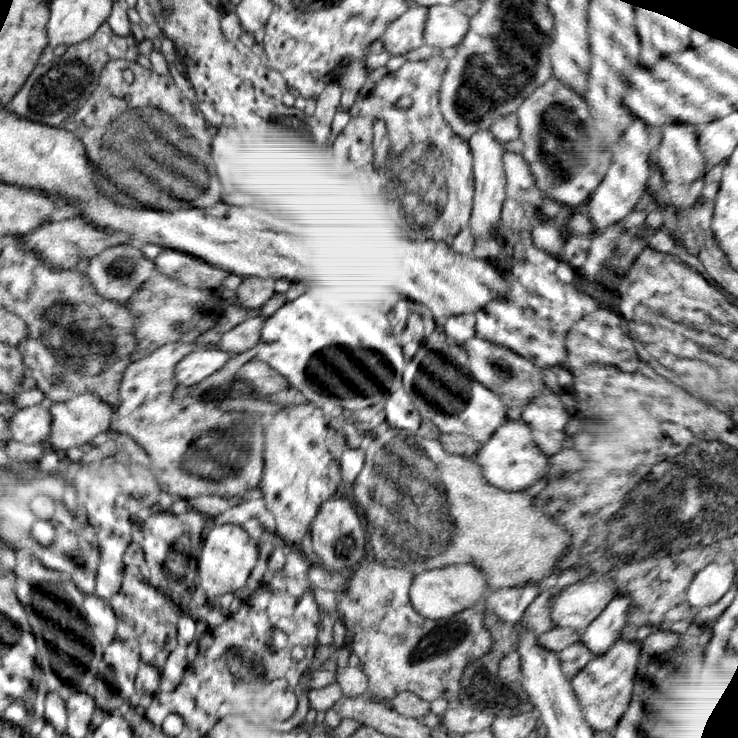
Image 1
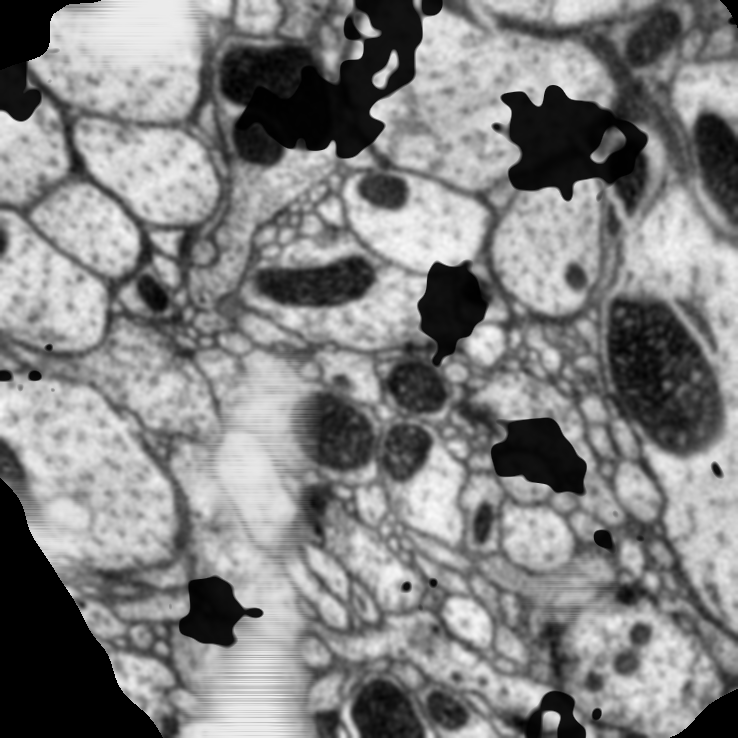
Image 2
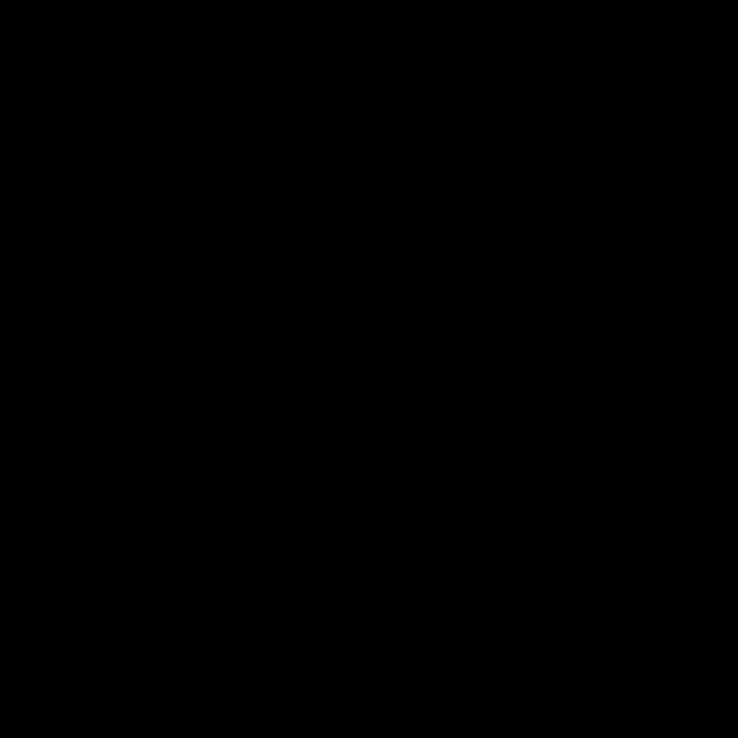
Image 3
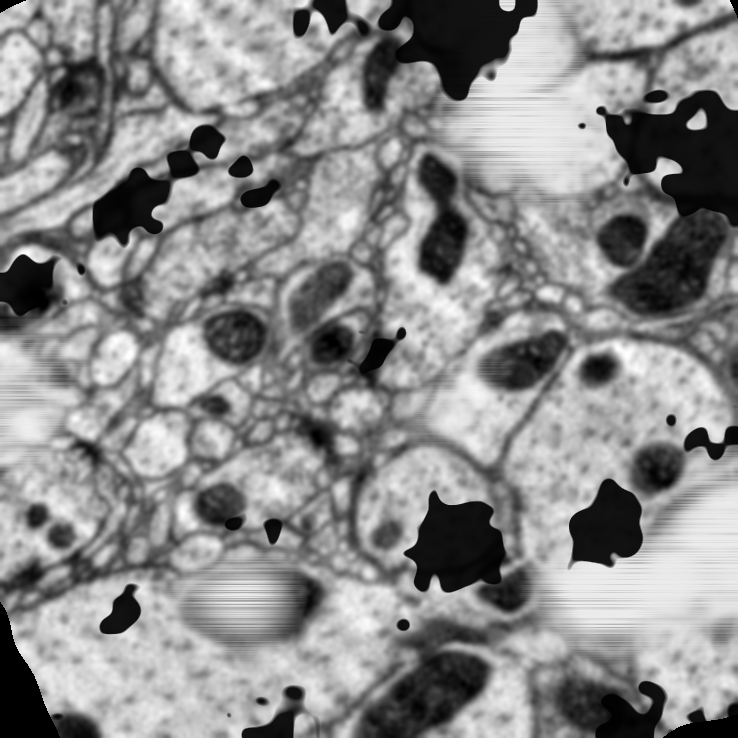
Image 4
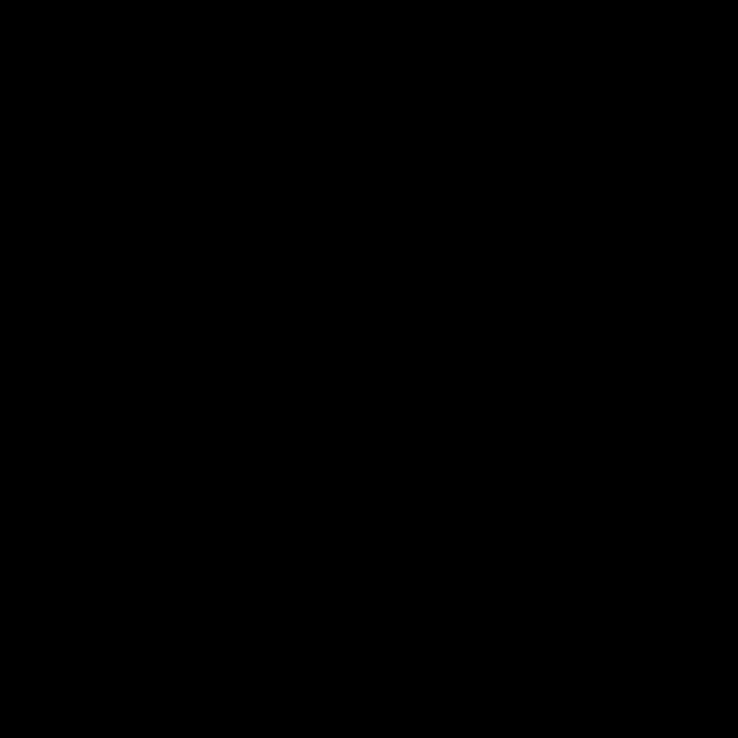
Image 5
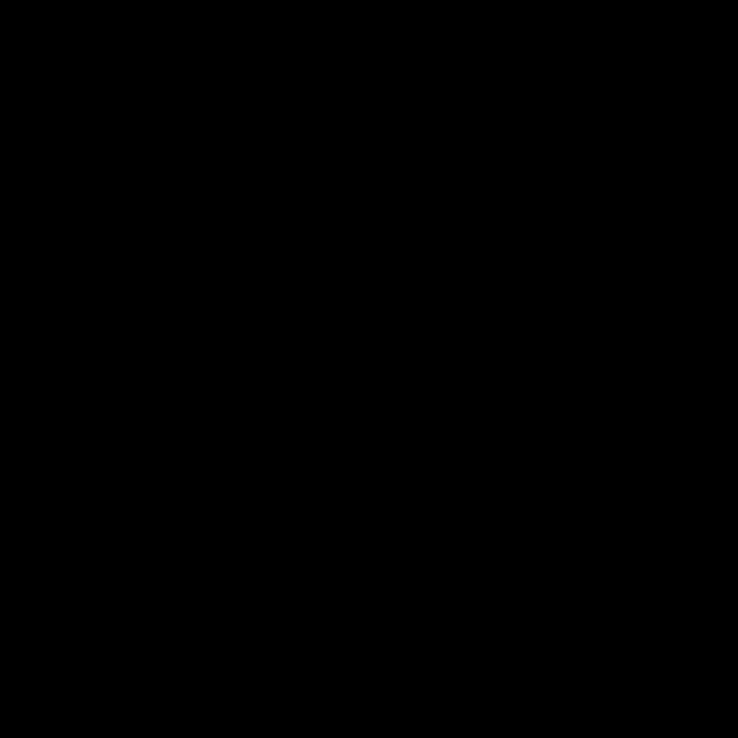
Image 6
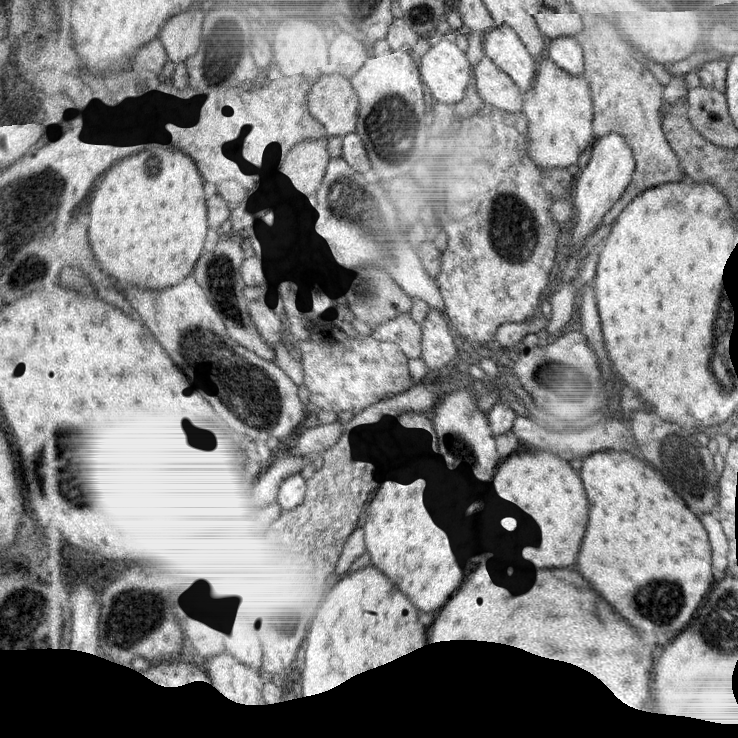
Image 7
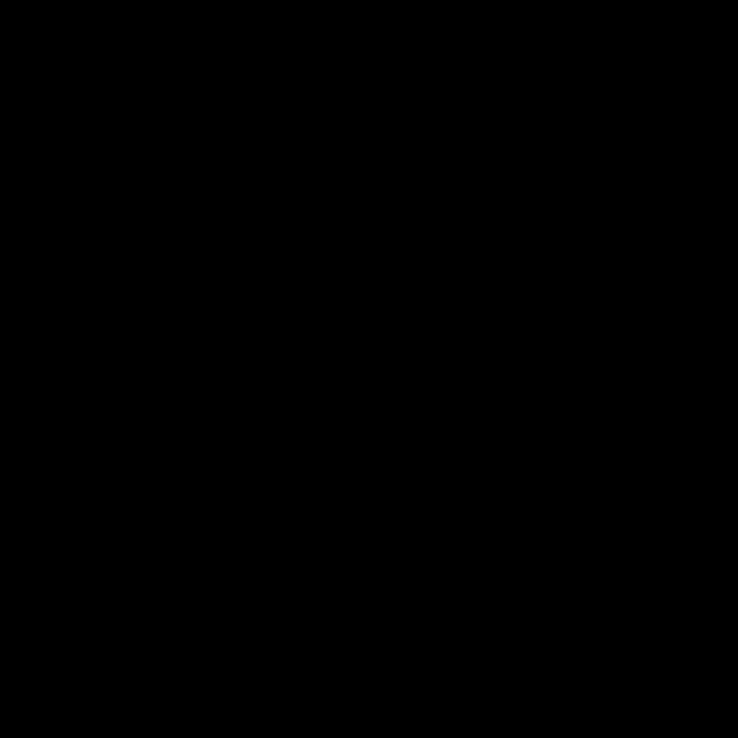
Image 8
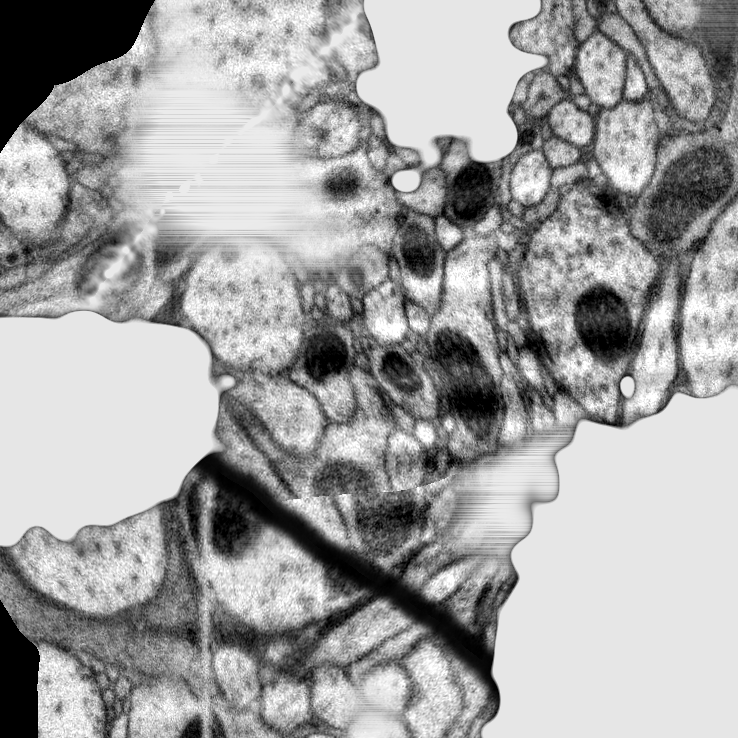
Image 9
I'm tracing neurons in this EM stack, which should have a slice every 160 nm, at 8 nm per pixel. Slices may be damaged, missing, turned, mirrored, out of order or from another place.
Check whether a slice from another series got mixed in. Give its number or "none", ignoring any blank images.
1

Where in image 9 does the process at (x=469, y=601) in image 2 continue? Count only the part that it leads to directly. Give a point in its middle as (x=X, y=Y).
(x=531, y=178)

